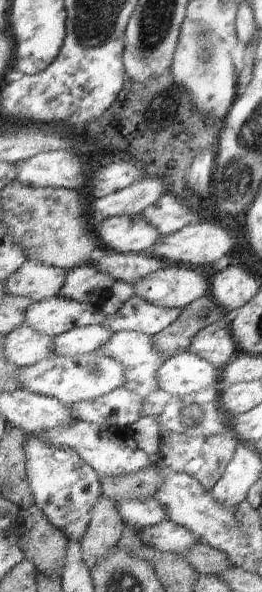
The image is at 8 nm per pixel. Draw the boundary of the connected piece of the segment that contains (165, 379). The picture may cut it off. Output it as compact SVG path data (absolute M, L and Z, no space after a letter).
M189 351L167 358L157 371L157 385L173 396L184 397L220 385L221 371Z

